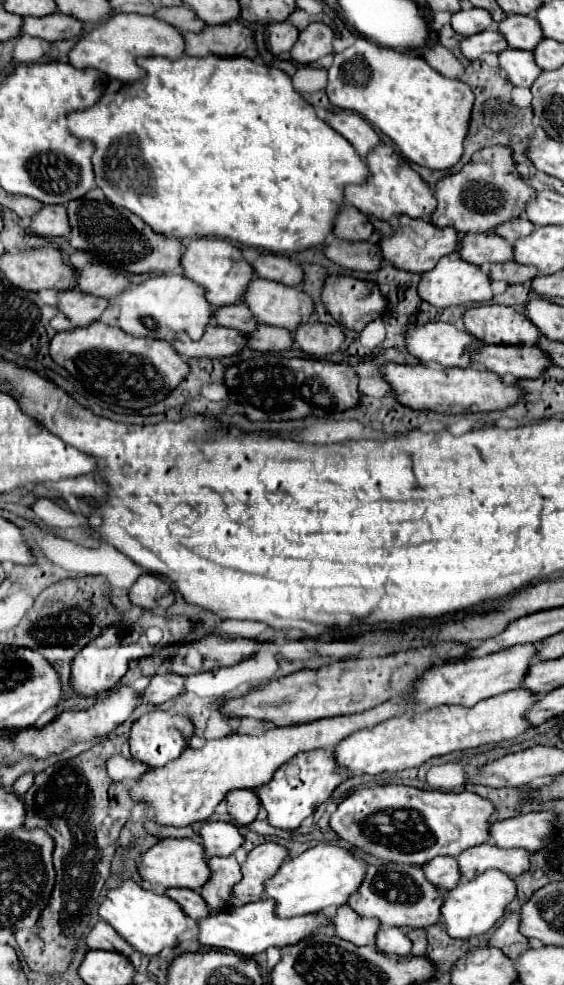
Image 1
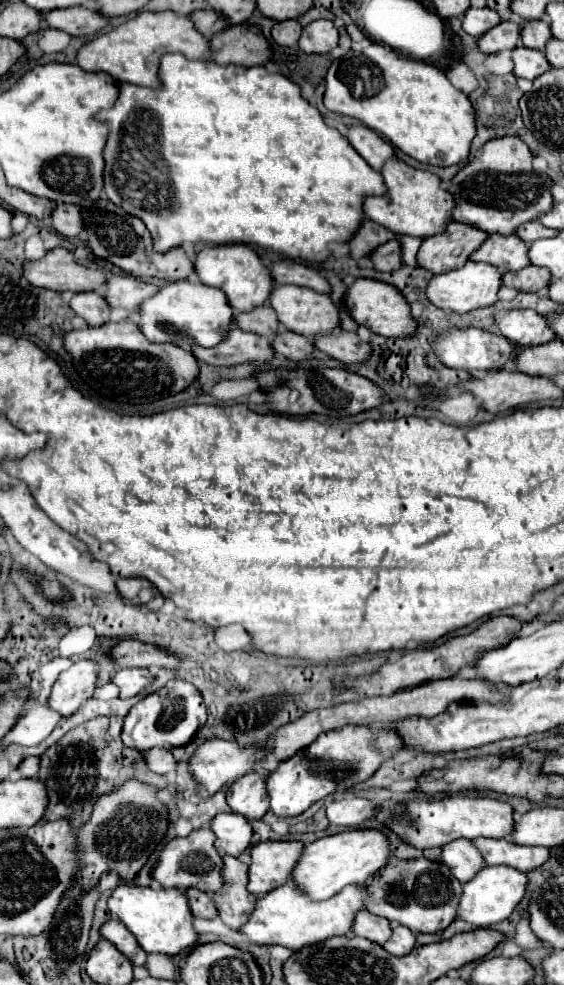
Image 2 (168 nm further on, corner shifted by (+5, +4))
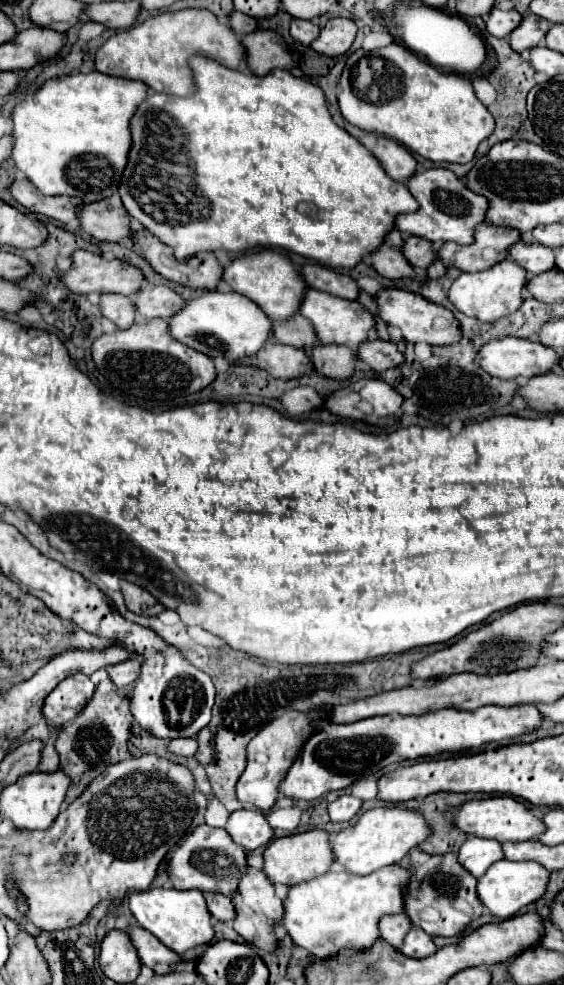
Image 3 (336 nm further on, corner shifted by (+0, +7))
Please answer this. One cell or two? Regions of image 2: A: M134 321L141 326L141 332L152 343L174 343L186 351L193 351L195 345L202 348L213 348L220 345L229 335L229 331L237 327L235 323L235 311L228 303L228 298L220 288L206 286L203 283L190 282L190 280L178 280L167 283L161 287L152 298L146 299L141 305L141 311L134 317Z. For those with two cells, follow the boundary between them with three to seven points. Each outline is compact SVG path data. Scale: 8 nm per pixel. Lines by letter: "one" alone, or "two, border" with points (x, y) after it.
A: one

